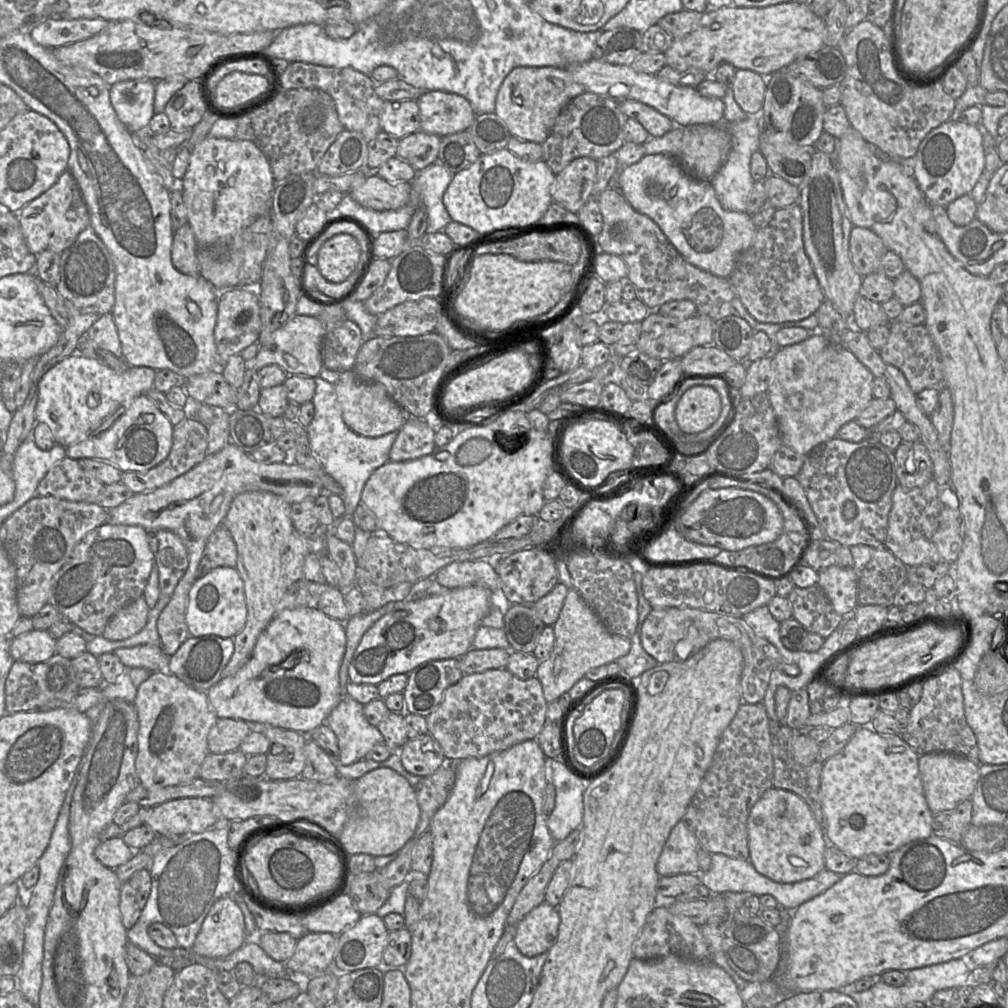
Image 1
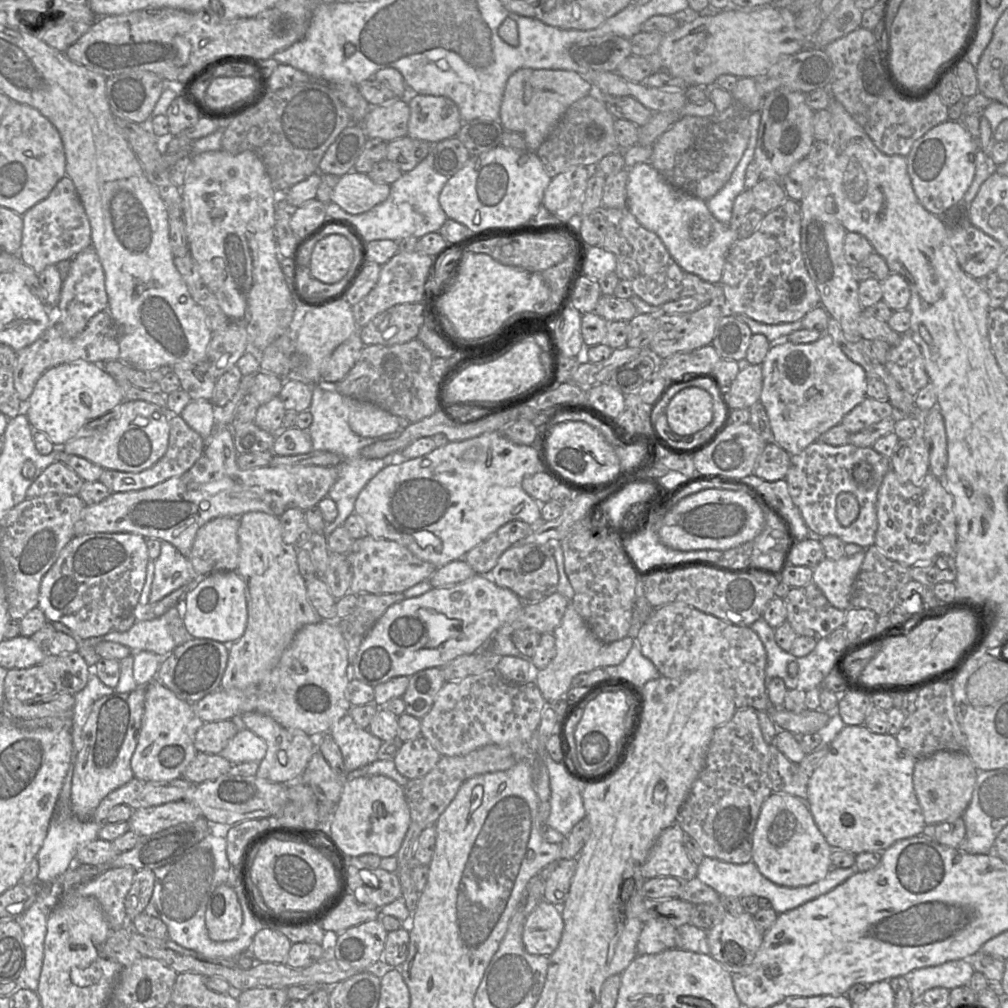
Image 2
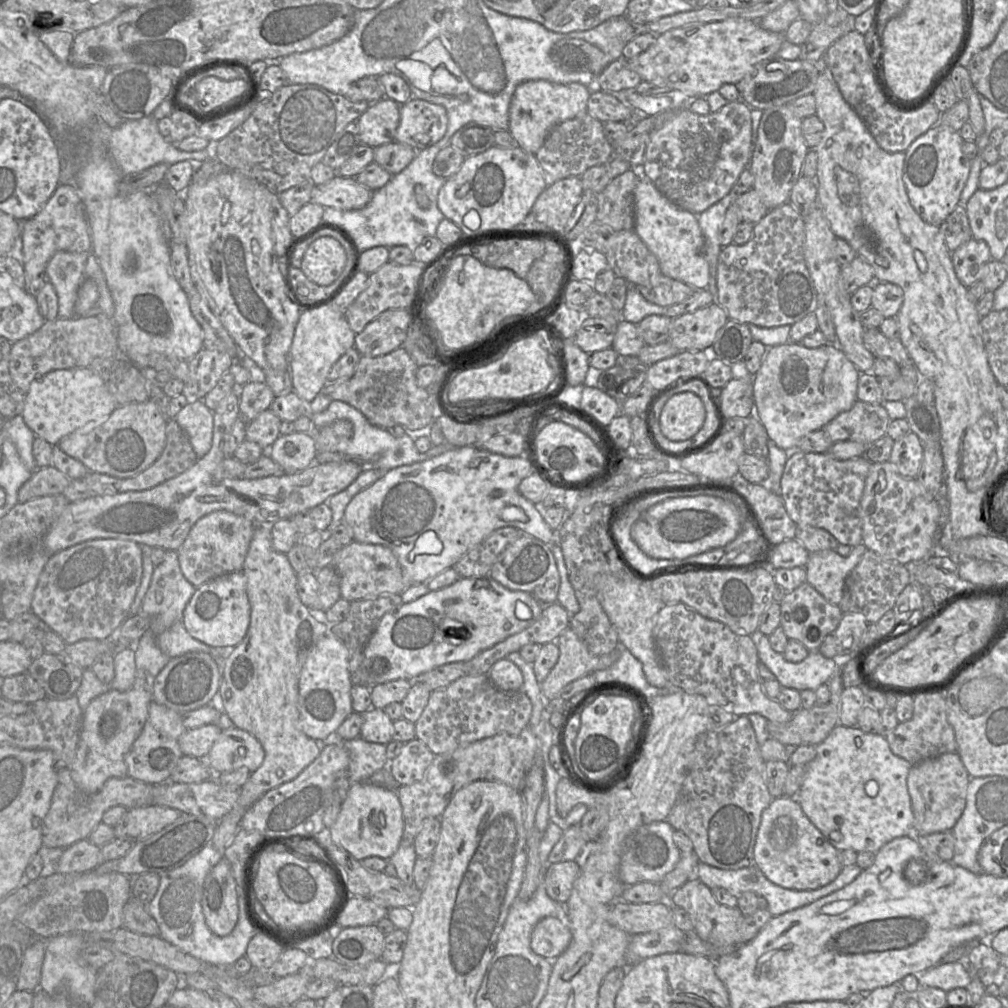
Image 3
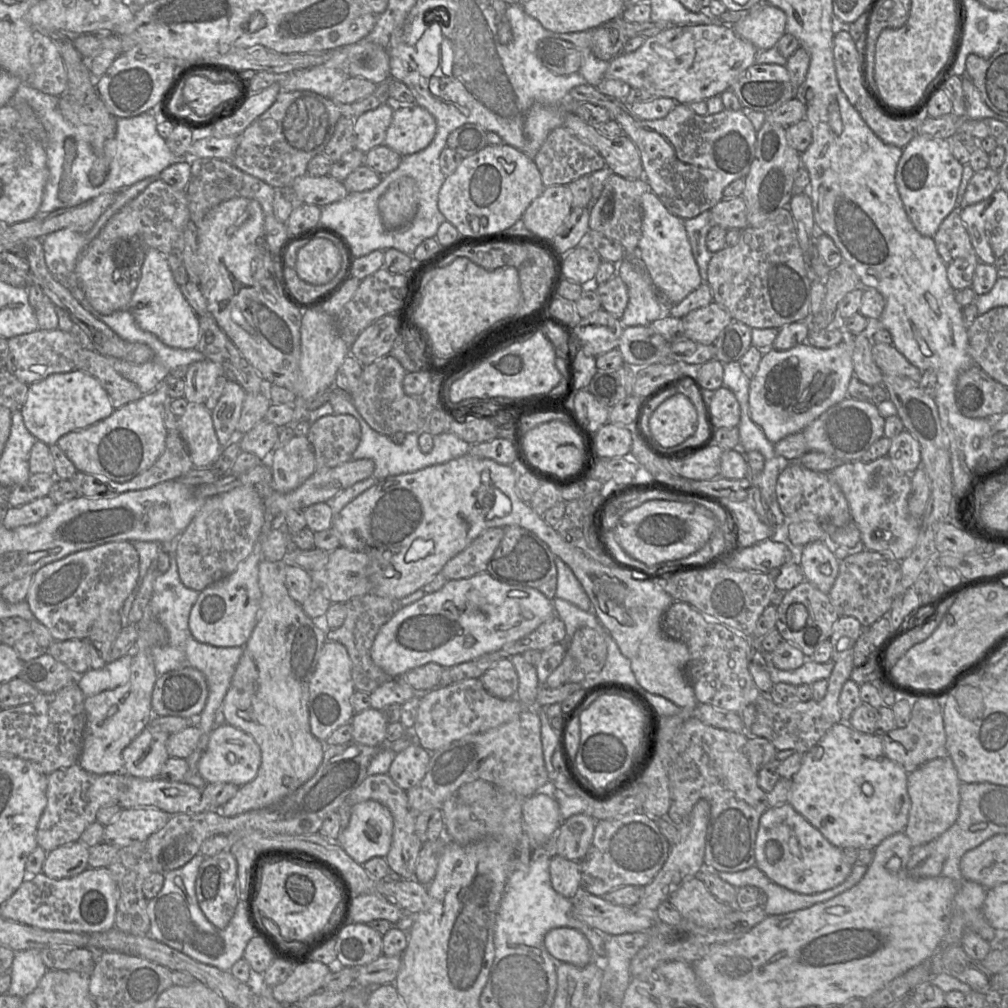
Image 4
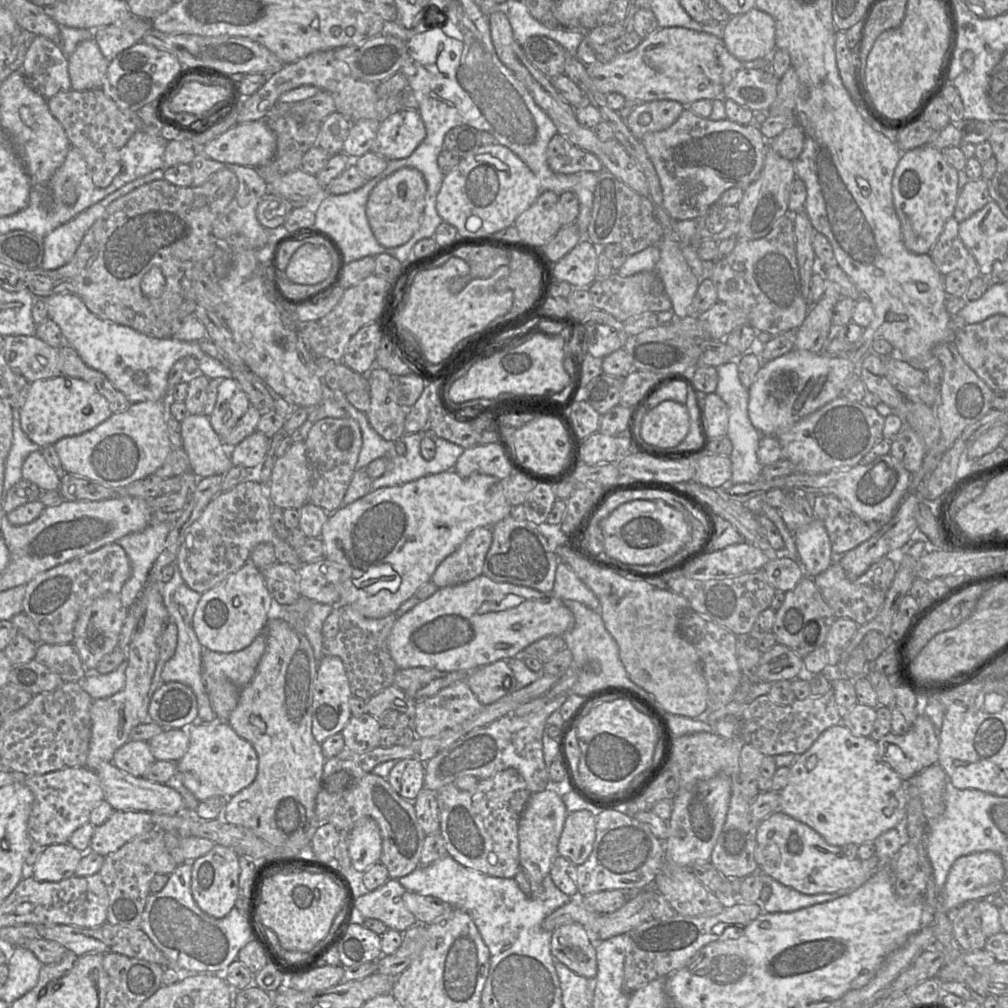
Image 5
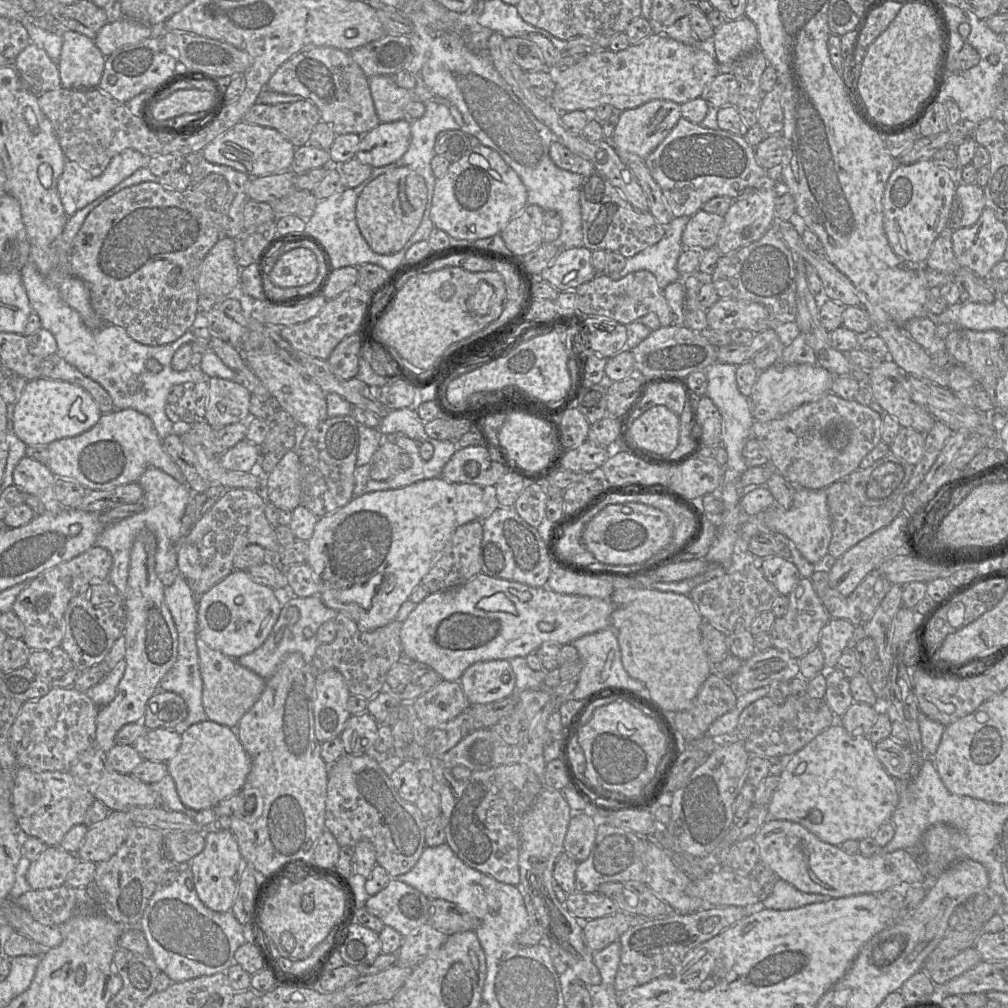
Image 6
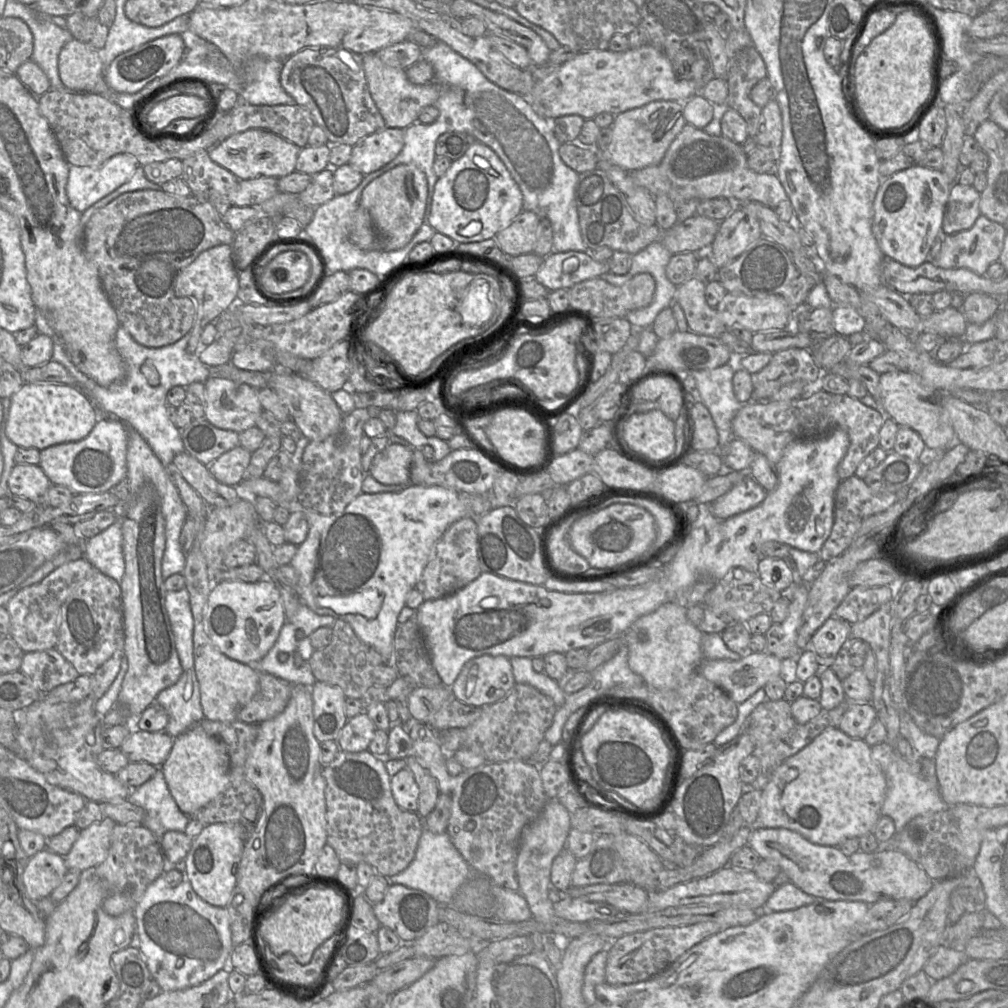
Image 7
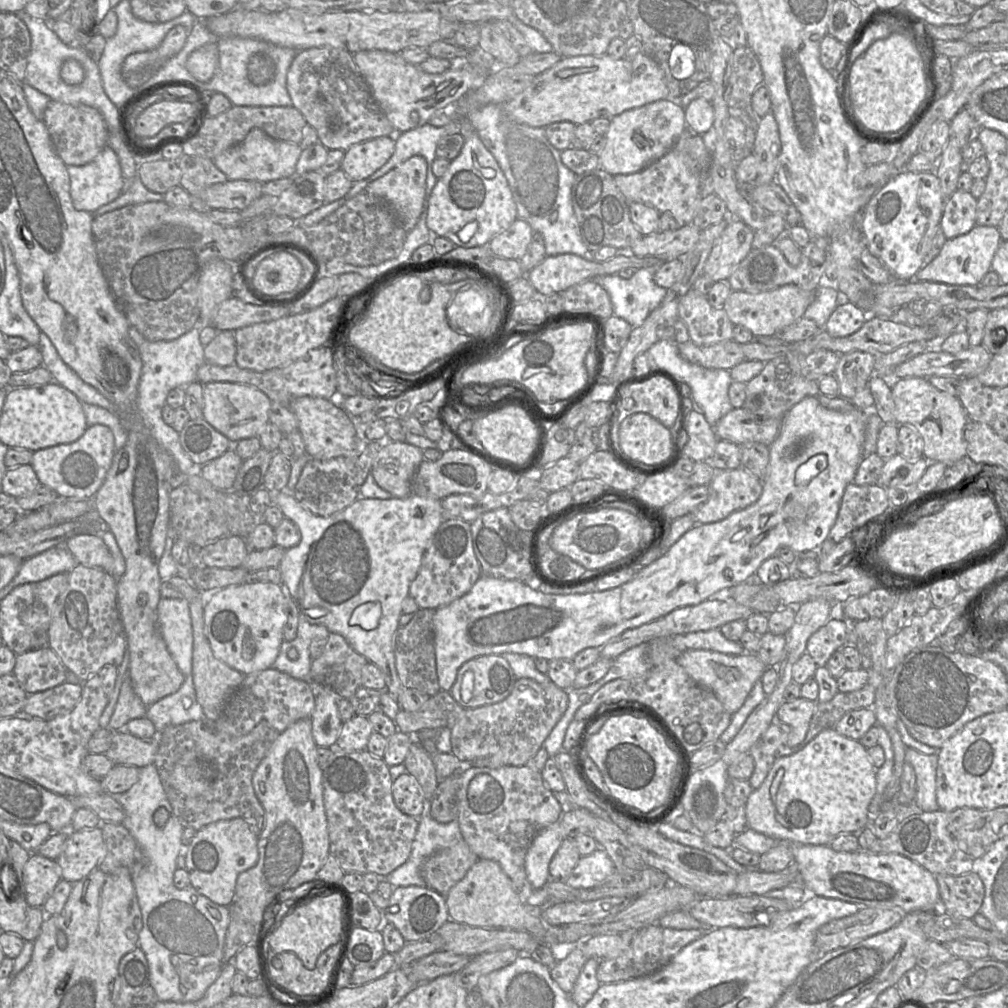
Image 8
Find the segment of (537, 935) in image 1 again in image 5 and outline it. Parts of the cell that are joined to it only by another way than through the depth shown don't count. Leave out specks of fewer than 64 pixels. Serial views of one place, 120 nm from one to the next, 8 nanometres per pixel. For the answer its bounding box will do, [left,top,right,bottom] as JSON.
[552,924,597,980]

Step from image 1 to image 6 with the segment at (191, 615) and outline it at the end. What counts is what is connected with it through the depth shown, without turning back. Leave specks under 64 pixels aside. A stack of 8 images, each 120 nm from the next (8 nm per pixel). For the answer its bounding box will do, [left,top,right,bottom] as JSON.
[198,570,290,659]

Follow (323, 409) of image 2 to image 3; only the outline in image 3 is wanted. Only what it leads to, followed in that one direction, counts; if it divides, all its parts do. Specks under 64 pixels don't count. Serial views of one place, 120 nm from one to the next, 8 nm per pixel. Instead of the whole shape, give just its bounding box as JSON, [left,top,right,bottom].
[310,400,460,526]

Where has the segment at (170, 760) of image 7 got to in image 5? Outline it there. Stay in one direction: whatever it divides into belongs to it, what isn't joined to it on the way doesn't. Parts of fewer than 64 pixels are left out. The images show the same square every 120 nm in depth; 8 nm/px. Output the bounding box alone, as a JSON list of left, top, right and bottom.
[176,720,258,800]

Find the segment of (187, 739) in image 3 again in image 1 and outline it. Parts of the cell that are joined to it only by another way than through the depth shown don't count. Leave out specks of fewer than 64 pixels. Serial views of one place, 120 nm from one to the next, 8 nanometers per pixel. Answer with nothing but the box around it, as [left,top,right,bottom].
[208,718,250,754]

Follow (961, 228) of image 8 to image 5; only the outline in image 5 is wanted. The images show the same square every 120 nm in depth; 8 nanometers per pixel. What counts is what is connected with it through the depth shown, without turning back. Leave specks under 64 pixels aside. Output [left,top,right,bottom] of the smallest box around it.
[953,178,990,223]

